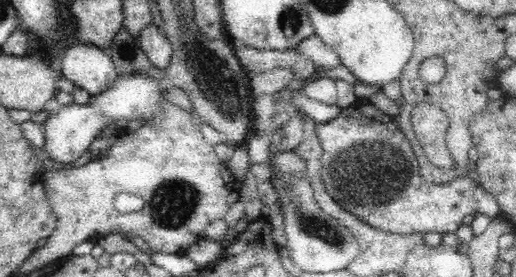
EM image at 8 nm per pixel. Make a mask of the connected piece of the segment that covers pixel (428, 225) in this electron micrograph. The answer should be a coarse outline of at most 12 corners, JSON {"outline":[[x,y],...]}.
{"outline":[[372,103],[318,123],[322,183],[374,229],[450,235],[500,205],[428,183]]}

